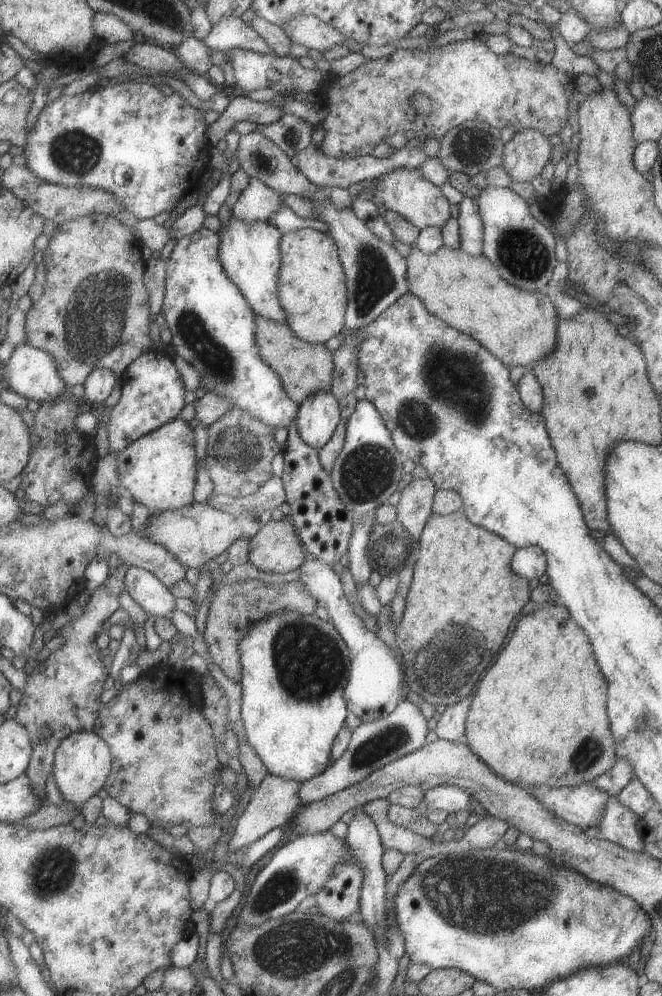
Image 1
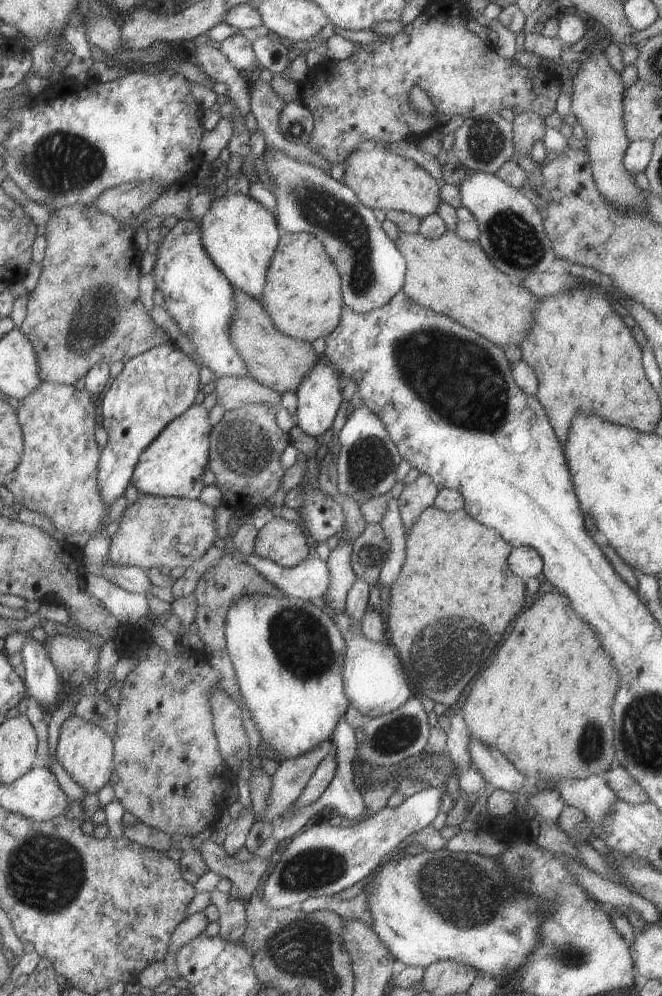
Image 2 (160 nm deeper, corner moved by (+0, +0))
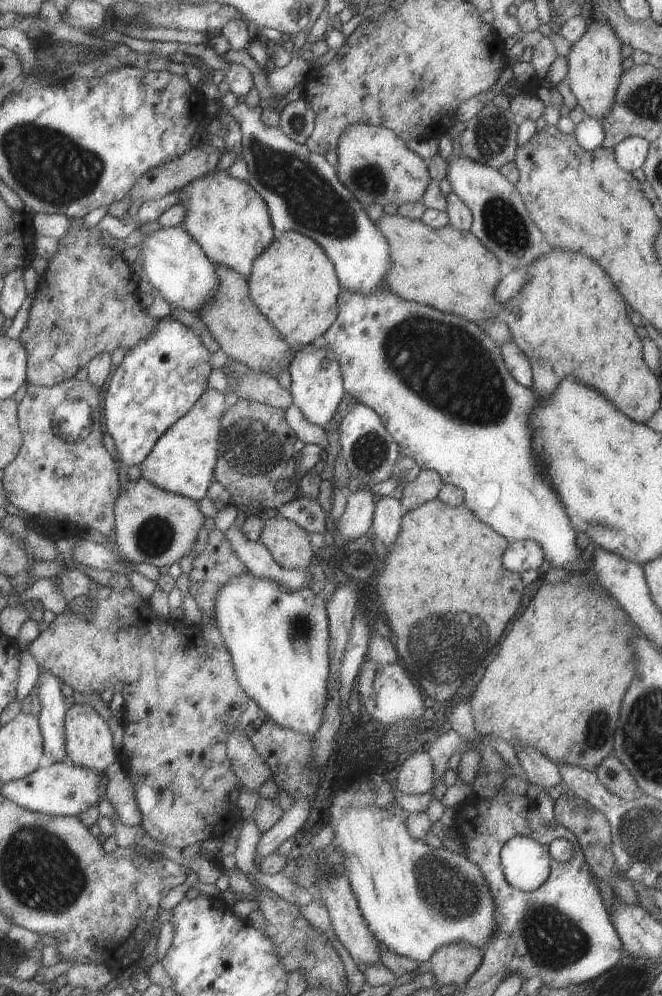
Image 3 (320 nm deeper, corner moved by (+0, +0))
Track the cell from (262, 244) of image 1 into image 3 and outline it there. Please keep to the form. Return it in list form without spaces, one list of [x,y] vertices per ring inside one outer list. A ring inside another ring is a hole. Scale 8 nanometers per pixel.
[[[227,169],[213,171],[184,184],[178,192],[177,204],[184,210],[180,227],[199,245],[203,254],[212,262],[236,270],[246,280],[251,272],[252,260],[263,249],[266,249],[275,238],[265,201],[255,192],[249,183],[232,177]]]

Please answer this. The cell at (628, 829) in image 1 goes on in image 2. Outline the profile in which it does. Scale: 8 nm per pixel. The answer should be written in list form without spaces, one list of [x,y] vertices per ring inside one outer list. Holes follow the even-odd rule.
[[[601,774],[584,779],[557,779],[553,790],[560,794],[565,805],[580,810],[598,830],[602,827],[603,816],[617,799]]]

